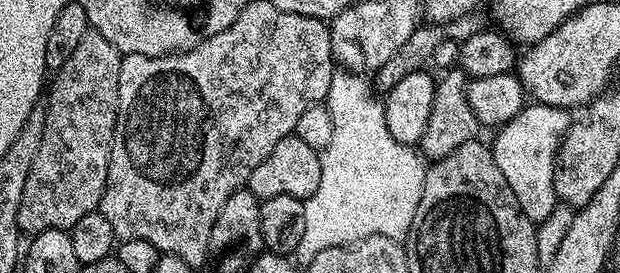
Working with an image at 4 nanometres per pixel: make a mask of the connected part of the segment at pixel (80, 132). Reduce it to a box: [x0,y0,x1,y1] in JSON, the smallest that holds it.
[16,31,122,235]

